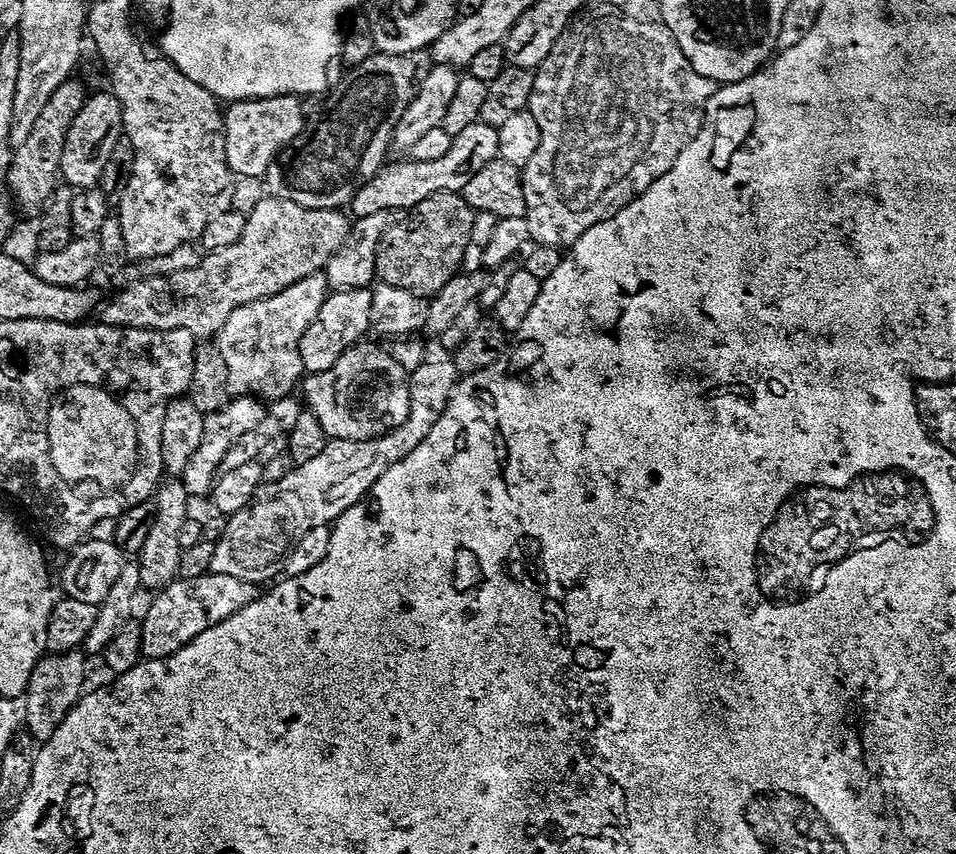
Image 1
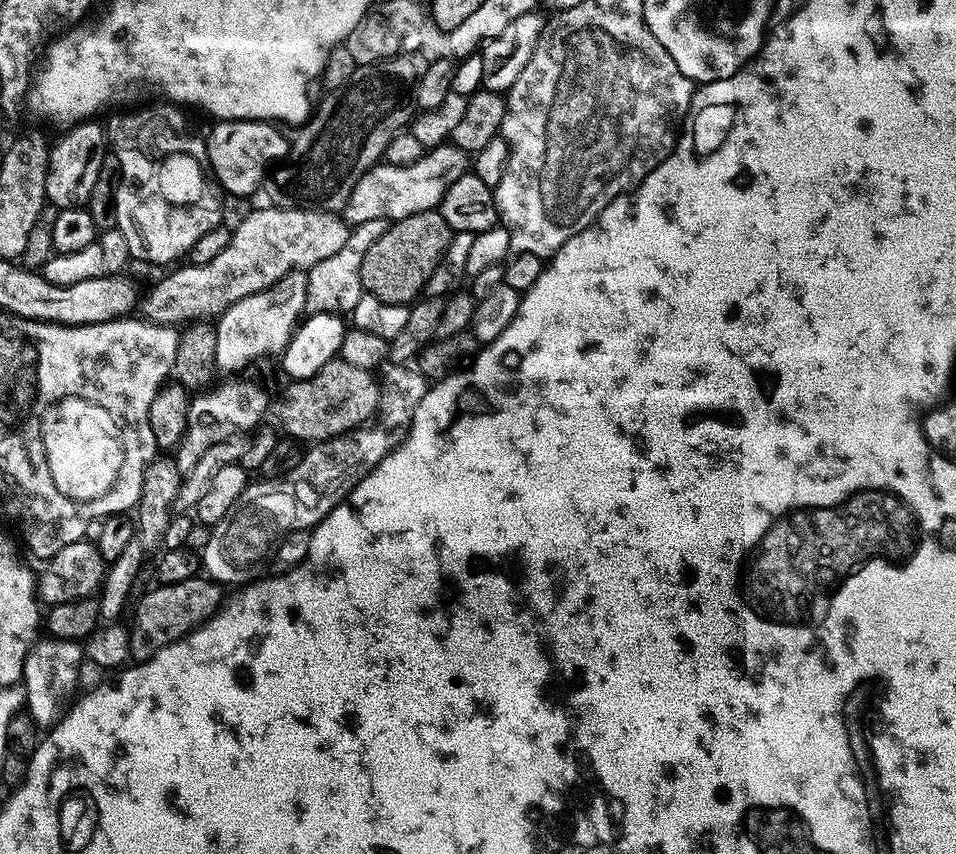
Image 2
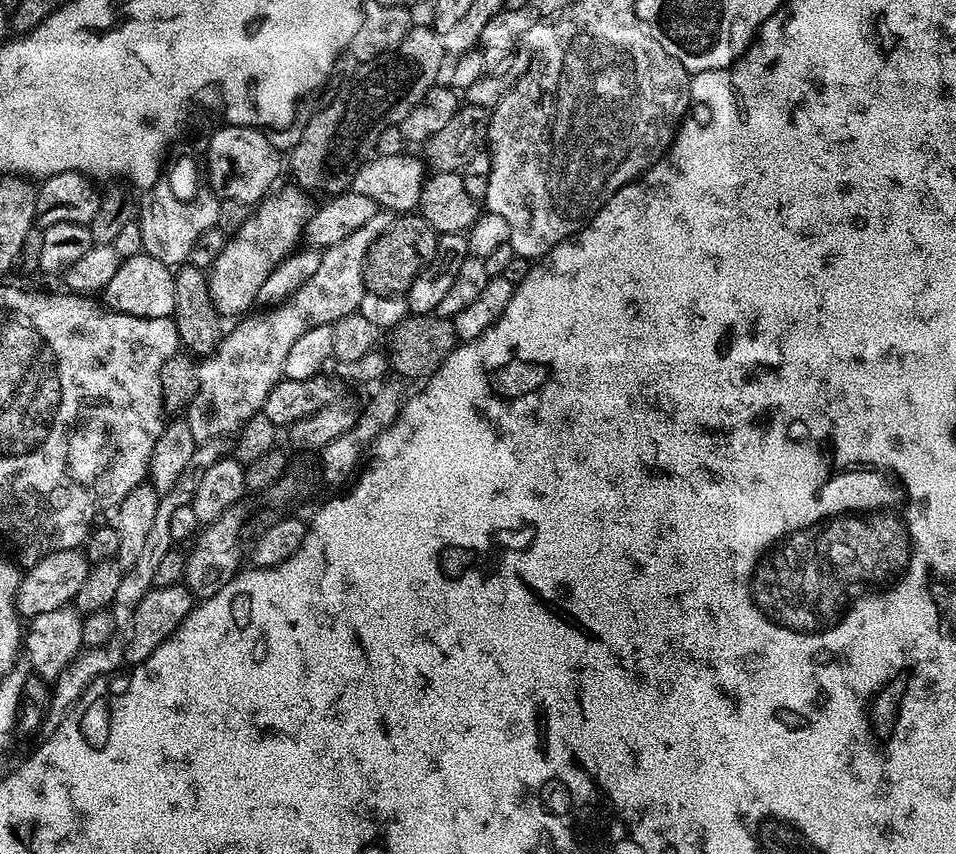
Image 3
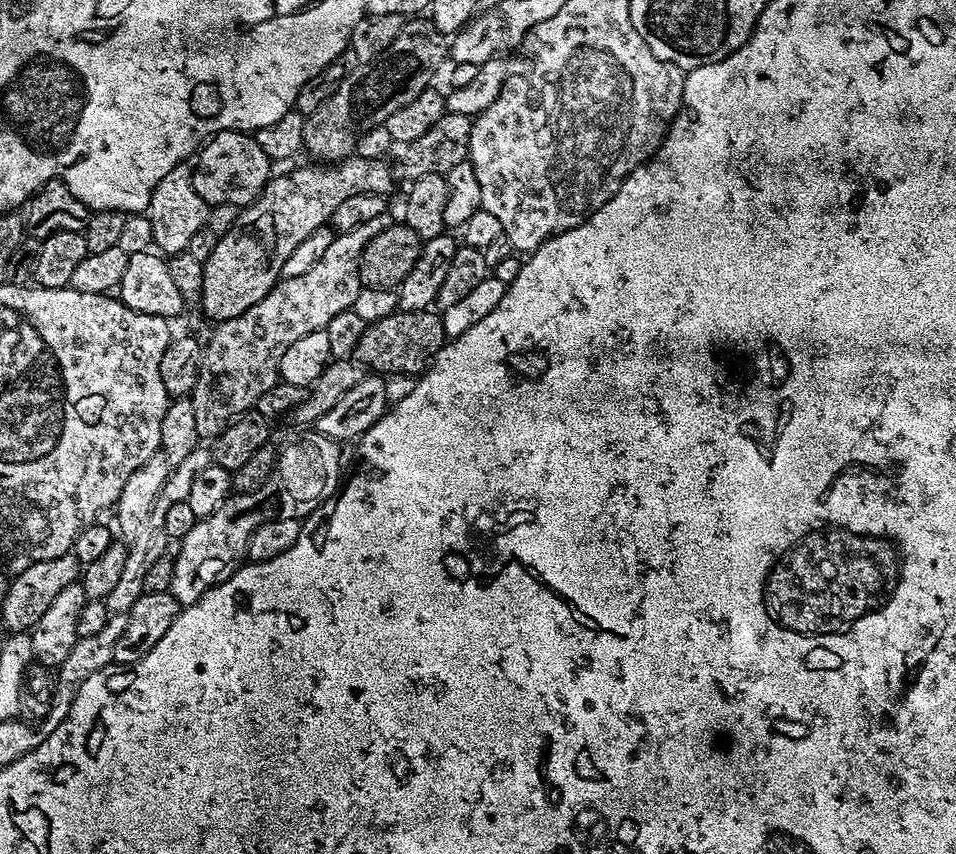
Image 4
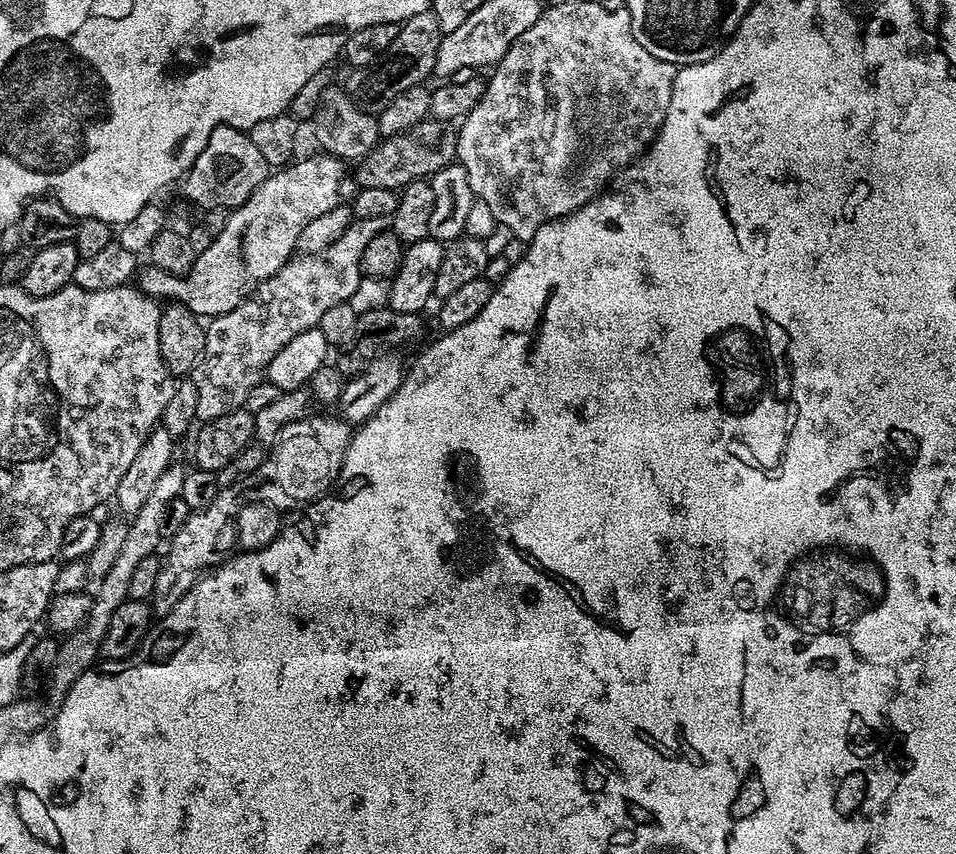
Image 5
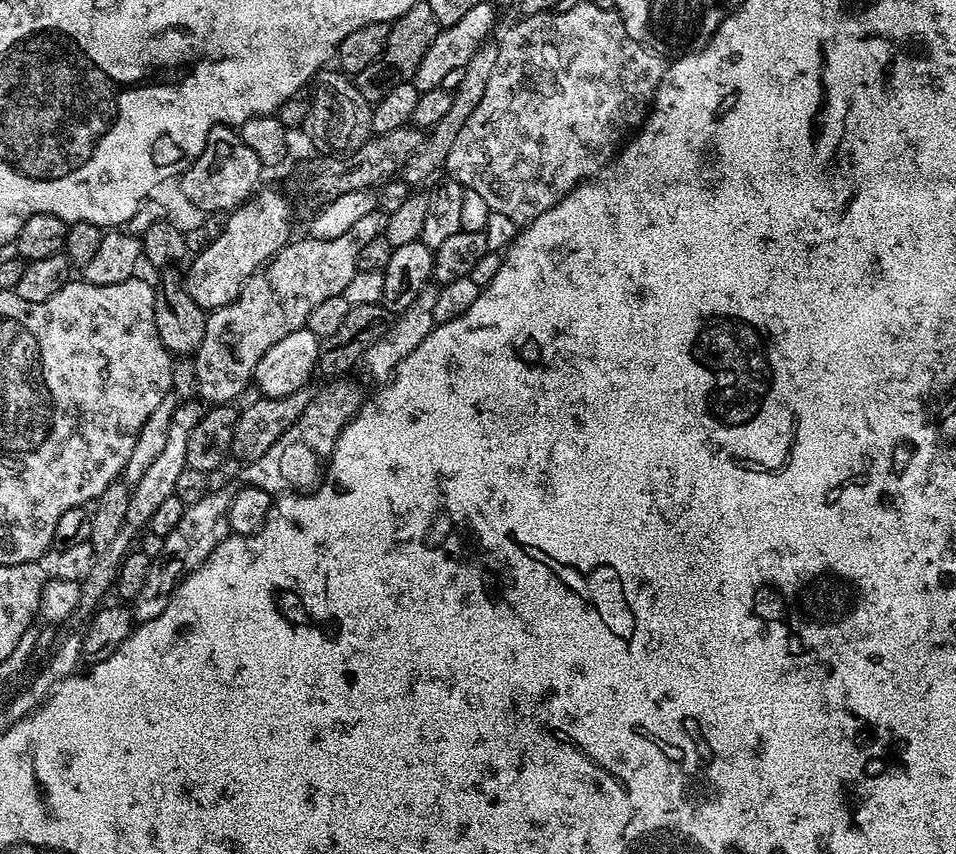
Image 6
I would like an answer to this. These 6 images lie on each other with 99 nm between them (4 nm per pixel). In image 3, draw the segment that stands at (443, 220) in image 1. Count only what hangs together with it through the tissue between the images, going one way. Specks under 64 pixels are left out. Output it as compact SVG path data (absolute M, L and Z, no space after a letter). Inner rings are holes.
M400 214L370 246L364 263L364 287L383 296L404 296L414 278L434 258L438 233L420 214Z

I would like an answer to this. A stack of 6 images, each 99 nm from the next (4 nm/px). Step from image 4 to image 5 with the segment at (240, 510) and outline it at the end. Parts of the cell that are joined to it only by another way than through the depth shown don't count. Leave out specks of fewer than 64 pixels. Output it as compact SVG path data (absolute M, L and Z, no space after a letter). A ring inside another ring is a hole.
M240 484L222 488L210 506L192 510L182 528L167 541L168 553L163 553L150 601L150 607L157 617L163 618L201 576L233 555L237 547L236 519L242 503L241 490Z

